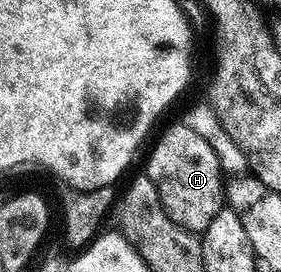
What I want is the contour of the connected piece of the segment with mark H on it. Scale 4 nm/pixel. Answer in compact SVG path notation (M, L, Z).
M182 122L169 125L150 150L145 173L157 184L167 213L186 230L201 234L225 202L225 173L217 154L200 134Z

